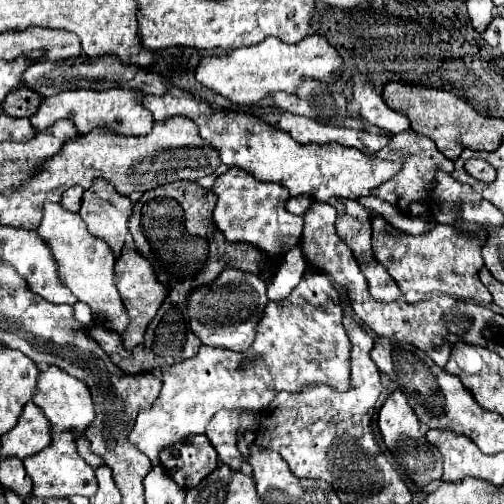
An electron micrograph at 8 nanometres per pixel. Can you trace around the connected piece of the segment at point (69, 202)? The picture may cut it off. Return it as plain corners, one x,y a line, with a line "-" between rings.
70,187
64,195
62,195
62,201
60,201
60,205
66,209
66,211
78,211
78,207
80,207
80,203
82,203
82,193
84,193
84,189
82,187

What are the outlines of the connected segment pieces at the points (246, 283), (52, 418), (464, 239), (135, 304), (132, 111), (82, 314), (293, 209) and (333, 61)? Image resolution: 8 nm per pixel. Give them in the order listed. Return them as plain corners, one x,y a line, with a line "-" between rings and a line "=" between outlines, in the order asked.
224,269
214,283
194,289
192,301
188,303
190,329
204,345
246,351
254,341
256,325
266,303
266,283
258,275
242,273
240,269
=
48,367
38,377
38,389
32,399
52,427
52,441
48,447
44,447
37,454
24,459
24,469
32,477
36,497
72,497
72,495
84,495
92,497
98,489
94,469
78,455
76,438
86,431
86,427
94,419
94,407
90,399
90,391
86,383
80,379
74,379
60,367
=
372,211
372,246
374,256
390,273
390,277
398,283
398,287
408,291
418,291
422,295
446,293
454,299
476,301
480,305
492,307
490,291
482,285
478,273
484,267
482,247
488,239
488,231
480,229
476,233
464,235
456,231
456,227
436,223
428,233
408,235
400,229
394,229
390,223
382,219
382,215
=
126,245
122,249
122,255
116,261
116,287
128,309
128,315
130,315
130,325
128,325
126,333
122,333
122,339
124,339
126,349
132,349
144,341
144,331
146,331
148,323
156,317
160,305
168,297
168,287
156,279
154,265
134,245
=
72,89
62,91
54,97
46,97
36,111
34,117
30,117
34,129
42,131
56,123
58,119
72,119
80,133
88,133
96,127
108,127
112,131
122,131
124,135
146,135
152,131
154,119
146,107
142,107
142,91
138,89
106,89
106,91
94,91
94,89
=
80,301
74,305
74,319
78,319
82,325
92,325
94,323
90,307
86,307
86,303
80,303
=
302,195
302,199
300,199
300,197
292,197
292,199
288,199
286,209
288,209
290,213
302,217
302,215
310,209
310,203
314,203
314,199
310,199
308,195
=
308,35
298,45
288,45
278,37
266,37
260,45
242,47
224,57
204,57
196,69
196,79
238,105
252,105
276,91
294,93
304,79
332,85
340,71
342,57
324,37

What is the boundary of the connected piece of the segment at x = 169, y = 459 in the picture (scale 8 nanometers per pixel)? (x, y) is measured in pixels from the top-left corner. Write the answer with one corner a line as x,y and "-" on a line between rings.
190,435
172,447
162,449
162,467
180,487
196,487
216,469
216,449
206,435

